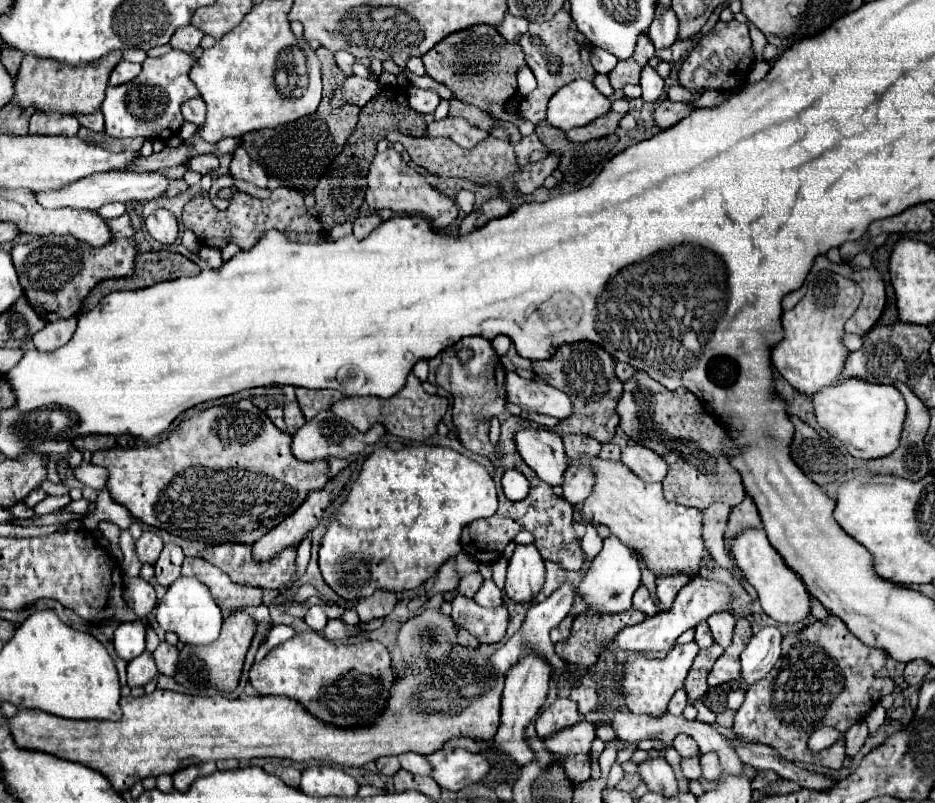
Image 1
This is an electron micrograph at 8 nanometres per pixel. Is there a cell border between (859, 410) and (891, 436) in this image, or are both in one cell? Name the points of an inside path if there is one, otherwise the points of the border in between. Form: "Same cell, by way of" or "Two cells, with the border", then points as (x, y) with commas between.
Same cell, by way of (889, 440)

